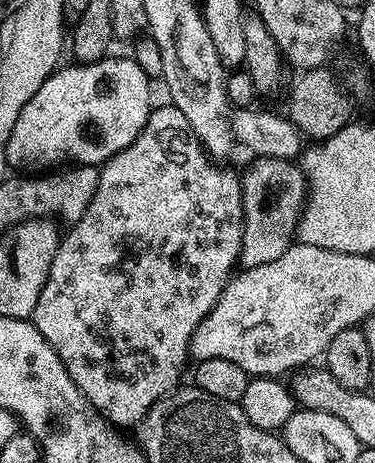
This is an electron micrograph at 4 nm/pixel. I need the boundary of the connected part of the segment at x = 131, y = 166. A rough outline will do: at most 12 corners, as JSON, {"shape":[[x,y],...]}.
{"shape":[[152,107],[33,323],[138,425],[241,243],[241,180]]}

